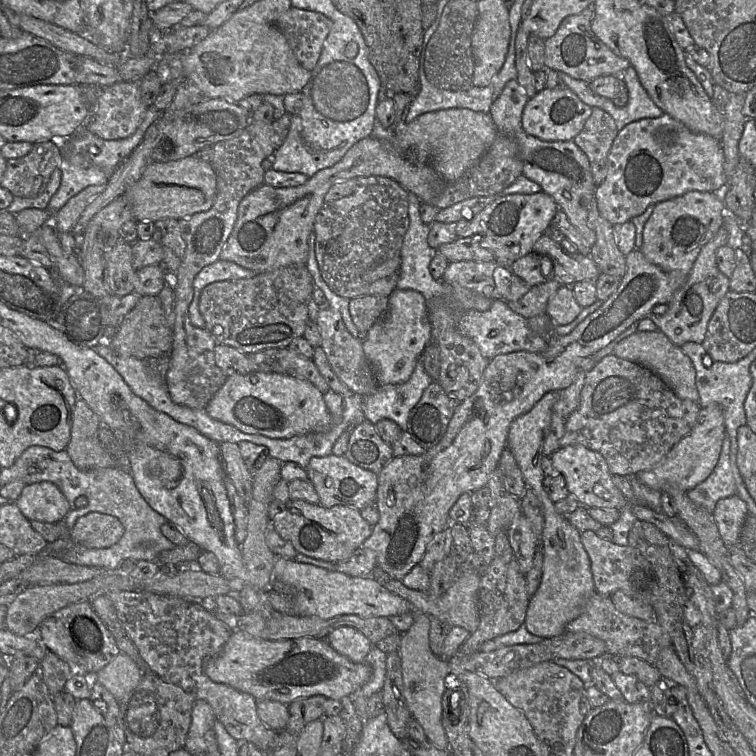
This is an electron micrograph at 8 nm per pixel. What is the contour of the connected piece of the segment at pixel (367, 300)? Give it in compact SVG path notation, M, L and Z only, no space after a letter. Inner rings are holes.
M367 295L350 299L349 311L361 335L365 335L373 324L388 309L389 296Z

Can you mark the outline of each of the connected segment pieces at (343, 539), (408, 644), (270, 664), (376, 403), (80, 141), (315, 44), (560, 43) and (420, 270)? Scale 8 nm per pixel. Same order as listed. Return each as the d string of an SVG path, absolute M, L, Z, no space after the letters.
M293 499L286 503L285 511L281 515L270 520L270 527L284 540L289 541L297 552L333 563L350 558L355 550L362 548L364 541L373 531L373 526L355 507L335 505L325 508L320 503L312 504Z
M414 612L414 622L402 633L398 649L401 658L403 696L412 717L421 725L429 742L439 749L450 751L449 742L442 726L442 697L449 674L448 661L433 654L429 643L430 617Z
M241 630L231 632L222 650L205 661L203 671L213 682L250 694L256 701L271 700L285 705L311 696L340 701L361 689L372 675L372 668L366 661L352 662L335 651L326 639L266 640Z
M418 359L408 381L401 384L382 385L374 394L364 398L365 418L374 425L382 419L390 419L396 422L402 431L407 431L411 410L432 382L423 362Z
M153 105L147 107L146 113L137 130L131 136L117 140L104 140L85 128L78 129L64 143L62 161L57 167L61 172L60 185L56 193L51 197L46 211L49 211L53 215L70 198L84 188L106 184L119 164L139 145L146 130L158 119L160 113Z
M290 7L275 19L274 24L300 65L311 72L320 58L332 26L331 20L314 11Z
M586 8L581 13L570 15L561 22L556 33L544 41L545 68L587 83L601 76L620 77L623 74L630 66L629 62L597 39L591 30L593 16L593 9Z
M408 191L408 216L409 228L407 229L400 250L401 267L399 270L399 280L396 288L399 290L415 290L420 292L427 301L428 311L429 303L436 300L438 297L443 297L449 294L450 285L442 280L436 280L430 273L429 265L436 254L436 250L430 247L427 242L430 226L422 222L420 217L419 207L421 201L412 192Z

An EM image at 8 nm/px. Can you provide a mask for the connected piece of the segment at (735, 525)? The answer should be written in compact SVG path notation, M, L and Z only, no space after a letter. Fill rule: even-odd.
M737 495L722 498L711 514L726 546L739 542L739 536L748 514L747 504Z

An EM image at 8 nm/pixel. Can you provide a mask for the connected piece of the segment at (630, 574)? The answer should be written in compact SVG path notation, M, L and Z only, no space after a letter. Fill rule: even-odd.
M590 530L583 531L580 535L590 558L595 590L599 595L611 597L615 591L621 590L634 599L654 604L659 595L659 579L653 565L639 550L602 539Z

